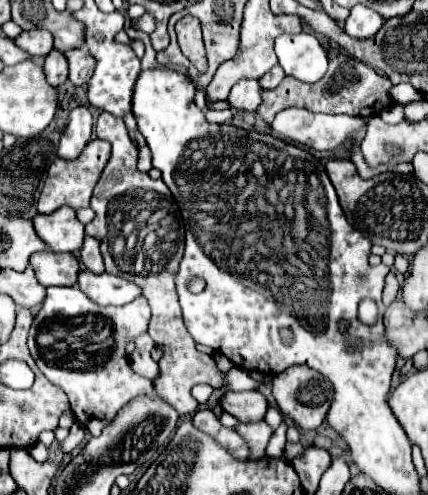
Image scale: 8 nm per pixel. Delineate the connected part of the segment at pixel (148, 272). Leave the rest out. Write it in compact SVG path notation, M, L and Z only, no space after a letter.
M102 112L96 122L96 136L112 144L112 156L94 188L90 206L96 216L86 224L86 234L100 240L106 272L138 284L152 308L150 336L164 352L158 362L160 374L154 380L158 396L172 404L180 416L194 414L199 405L190 394L192 386L210 384L212 388L222 388L226 372L218 370L212 356L194 348L194 340L182 322L178 294L174 288L174 274L178 272L178 264L184 254L180 208L162 180L152 180L148 174L138 170L138 148L132 144L124 120Z

